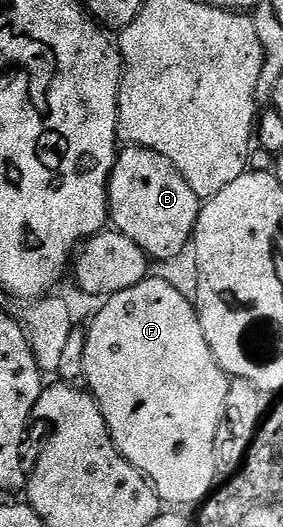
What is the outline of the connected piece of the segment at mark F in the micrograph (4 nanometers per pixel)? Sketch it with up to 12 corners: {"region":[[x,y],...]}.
{"region":[[149,276],[86,326],[84,382],[161,503],[217,485],[229,375]]}

